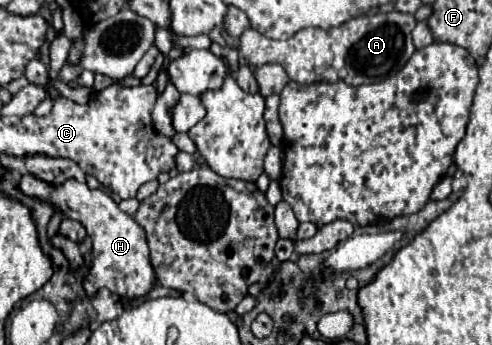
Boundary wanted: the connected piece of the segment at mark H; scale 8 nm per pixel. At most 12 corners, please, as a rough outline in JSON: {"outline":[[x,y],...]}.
{"outline":[[31,174],[21,190],[79,220],[93,240],[83,280],[121,300],[151,292],[157,276],[145,230],[107,192]]}

